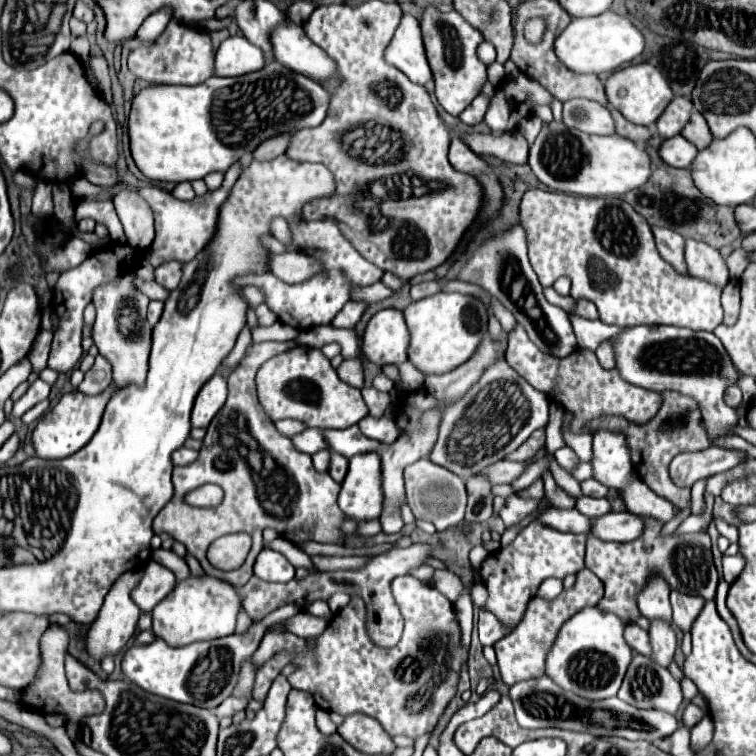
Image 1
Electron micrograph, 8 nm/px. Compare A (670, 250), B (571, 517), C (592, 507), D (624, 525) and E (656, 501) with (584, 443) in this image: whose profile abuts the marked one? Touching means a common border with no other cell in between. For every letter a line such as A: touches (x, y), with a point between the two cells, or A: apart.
A: apart
B: apart
C: apart
D: apart
E: touches (591, 448)

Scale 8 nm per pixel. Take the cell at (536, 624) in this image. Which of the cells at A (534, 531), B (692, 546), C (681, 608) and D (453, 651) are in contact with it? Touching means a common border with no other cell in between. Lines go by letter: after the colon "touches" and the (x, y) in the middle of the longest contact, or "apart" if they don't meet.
A: touches (523, 613)
B: touches (600, 581)
C: apart
D: apart

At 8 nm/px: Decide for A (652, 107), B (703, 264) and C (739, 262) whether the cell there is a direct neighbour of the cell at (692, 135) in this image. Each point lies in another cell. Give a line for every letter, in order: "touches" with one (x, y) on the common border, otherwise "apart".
A: apart
B: apart
C: apart

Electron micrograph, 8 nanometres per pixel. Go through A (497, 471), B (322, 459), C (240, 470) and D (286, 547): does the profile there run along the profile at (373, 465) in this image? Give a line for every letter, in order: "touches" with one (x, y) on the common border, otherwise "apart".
A: apart
B: apart
C: touches (338, 504)
D: apart

